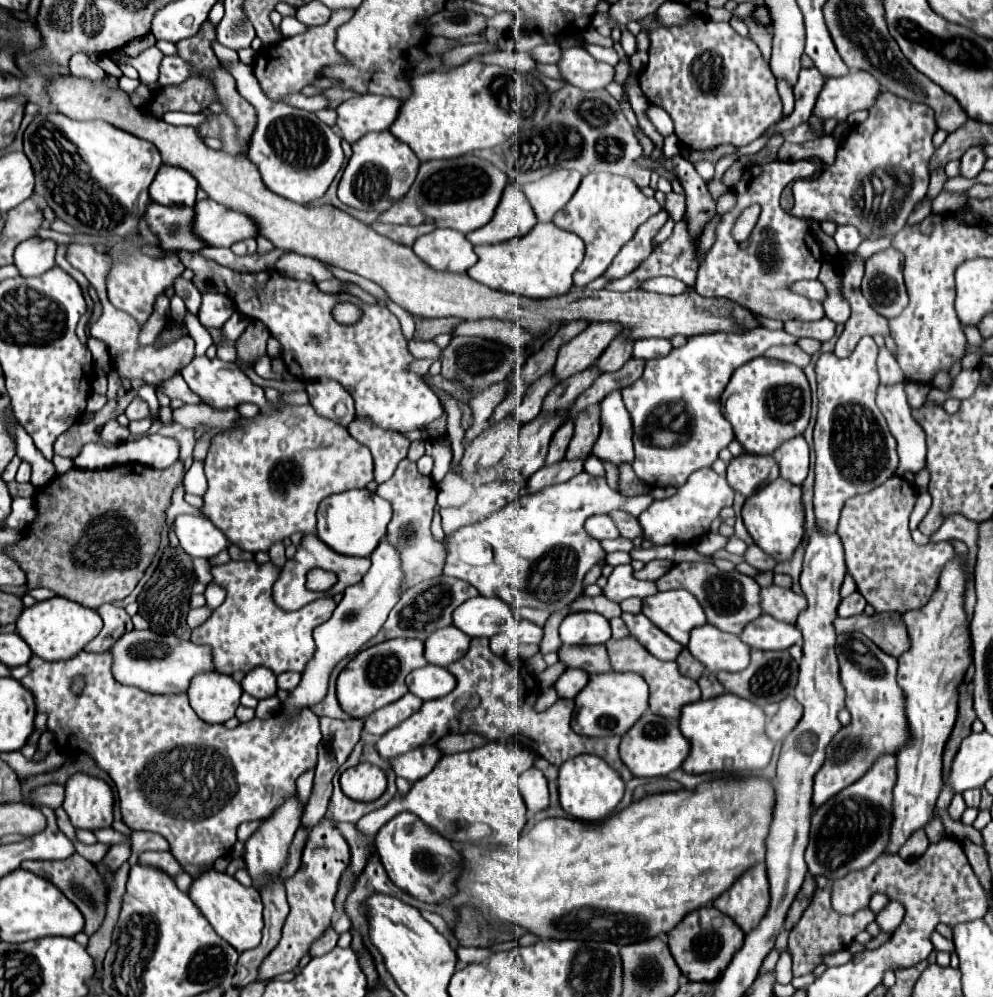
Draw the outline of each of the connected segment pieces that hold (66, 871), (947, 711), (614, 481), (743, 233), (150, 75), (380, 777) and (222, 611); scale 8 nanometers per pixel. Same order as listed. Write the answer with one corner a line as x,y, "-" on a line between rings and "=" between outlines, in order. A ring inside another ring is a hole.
74,853
62,861
28,861
28,863
22,863
22,869
28,869
28,871
52,881
64,895
68,895
68,899
82,911
82,915
86,919
86,927
84,927
86,935
92,935
98,931
98,927
102,925
104,915
106,915
106,899
104,899
104,891
100,891
96,887
100,877
96,875
96,867
90,861
86,861
82,855
=
956,557
952,567
940,575
940,587
930,603
920,611
902,613
908,629
910,649
898,657
898,685
904,691
904,711
908,719
910,739
896,753
896,785
892,791
892,825
886,855
898,855
908,837
924,829
934,817
934,805
942,791
942,749
956,721
958,683
964,679
970,665
970,633
964,613
964,571
962,557
=
602,461
602,465
604,465
604,469
606,469
606,479
608,479
608,485
614,489
614,491
618,491
618,467
614,465
614,463
604,463
=
750,205
740,213
740,217
736,219
736,223
732,227
732,237
736,239
736,243
742,243
750,237
752,229
758,221
758,215
760,215
760,205
=
150,47
136,58
124,57
115,63
118,66
123,62
134,65
134,69
140,73
140,83
152,85
152,83
158,83
158,65
160,65
162,57
164,55
156,47
=
364,761
342,773
340,787
354,801
376,801
386,791
386,775
378,765
=
230,561
212,567
214,583
226,589
226,601
192,631
192,643
212,647
216,671
232,675
234,671
250,671
258,665
272,669
276,675
286,671
302,673
314,657
316,643
312,631
330,619
336,603
330,597
316,599
300,611
284,611
272,601
272,585
280,569
272,563
258,565
254,561

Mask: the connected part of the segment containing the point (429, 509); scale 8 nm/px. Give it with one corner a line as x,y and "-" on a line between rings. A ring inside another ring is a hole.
402,459
394,475
386,481
380,483
376,493
390,501
392,505
392,521
388,523
388,537
400,547
400,553
404,557
404,573
406,573
406,587
412,587
424,579
432,579
436,575
442,575
444,567
444,545
434,541
430,533
430,523
436,507
436,495
438,487
430,477
424,477
418,473
416,463
410,459

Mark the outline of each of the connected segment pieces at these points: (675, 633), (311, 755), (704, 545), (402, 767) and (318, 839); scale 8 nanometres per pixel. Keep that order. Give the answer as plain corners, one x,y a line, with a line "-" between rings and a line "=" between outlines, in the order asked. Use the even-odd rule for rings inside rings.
686,589
656,593
642,601
642,613
680,645
688,643
694,627
706,623
702,605
=
80,651
76,653
72,659
66,659
66,661
46,661
46,659
40,659
36,655
32,655
30,663
28,663
28,675
22,679
22,685
26,689
32,691
34,699
36,699
36,707
38,711
44,711
48,713
48,729
54,731
56,735
56,747
58,751
66,753
66,755
72,755
74,751
84,751
88,755
92,755
98,763
100,769
108,771
108,775
112,777
114,785
118,787
118,797
120,797
120,813
122,813
122,821
130,827
130,829
144,829
144,831
154,831
154,833
160,833
168,839
170,843
170,851
174,855
174,859
184,867
184,871
192,877
198,877
202,875
206,869
212,867
212,863
226,855
234,843
236,843
236,831
238,831
238,825
244,823
244,821
256,821
256,819
268,819
280,805
284,805
286,799
290,799
292,795
296,795
296,779
314,769
316,767
316,747
322,739
320,735
320,723
318,723
318,715
312,713
308,707
292,713
292,715
274,715
270,719
258,719
254,717
252,721
248,723
240,723
238,727
234,729
226,729
224,725
210,725
206,721
202,721
194,709
190,707
188,703
188,695
186,693
176,693
176,695
154,695
154,693
148,693
148,691
142,691
138,687
130,687
130,685
122,685
118,683
114,677
112,677
112,659
106,653
86,653
86,651
-
76,675
84,675
86,679
86,687
80,695
74,695
70,691
70,685
72,685
72,677
=
706,535
704,539
700,539
698,541
698,545
696,545
696,551
700,551
702,555
712,555
716,549
720,549
720,547
724,547
726,545
726,537
722,537
722,535
=
424,745
420,749
414,749
404,755
394,757
394,759
388,759
388,763
398,777
404,777
410,783
414,783
414,781
422,779
424,775
428,775
440,757
442,757
442,753
434,745
=
322,821
320,825
312,827
312,835
308,837
308,843
302,853
300,869
284,883
290,913
286,917
282,939
280,943
270,951
270,955
260,965
258,981
274,979
276,975
294,971
300,963
300,959
310,951
312,943
324,935
324,931
332,923
334,915
334,897
338,891
338,881
344,869
350,865
350,849
346,839
334,829
330,821

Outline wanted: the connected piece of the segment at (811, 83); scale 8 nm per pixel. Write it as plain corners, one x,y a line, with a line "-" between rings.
816,67
810,69
802,69
798,83
794,87
794,97
796,97
796,107
792,111
792,115
788,115
786,119
782,119
780,123
776,123
776,133
784,131
784,129
792,129
804,121
808,121
808,117
812,115
814,103
818,99
818,93
822,91
824,85
824,77
820,75
820,71
816,71

